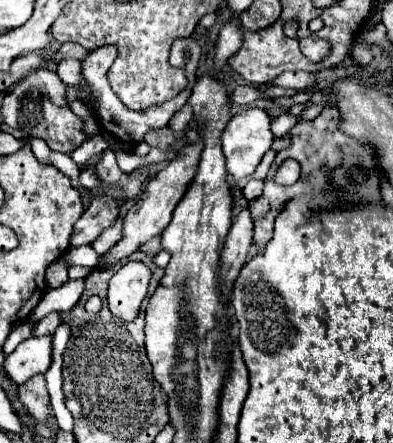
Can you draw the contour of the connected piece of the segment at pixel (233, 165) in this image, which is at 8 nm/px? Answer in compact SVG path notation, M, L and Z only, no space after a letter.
M248 107L248 109L236 113L230 119L230 123L226 125L226 129L222 133L222 151L226 155L226 169L234 179L248 177L256 171L256 167L262 161L264 153L272 145L270 123L272 123L272 119L270 119L270 115L264 107Z

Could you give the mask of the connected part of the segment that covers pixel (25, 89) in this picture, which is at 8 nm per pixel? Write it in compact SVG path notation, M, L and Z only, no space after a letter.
M38 69L36 73L24 77L2 101L4 123L16 131L24 131L28 137L40 137L48 143L52 151L74 151L86 139L82 133L82 121L70 111L66 103L64 83L56 73L48 69Z

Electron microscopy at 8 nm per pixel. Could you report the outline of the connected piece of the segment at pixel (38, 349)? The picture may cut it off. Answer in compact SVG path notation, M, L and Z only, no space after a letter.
M28 337L4 361L4 373L22 385L38 373L46 373L52 363L52 337Z

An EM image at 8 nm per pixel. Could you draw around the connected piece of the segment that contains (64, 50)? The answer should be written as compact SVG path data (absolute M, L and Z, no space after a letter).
M66 43L66 45L62 45L62 47L54 53L54 63L60 63L62 59L68 59L68 57L82 59L86 53L88 53L88 51L82 49L80 45L76 45L76 43Z

